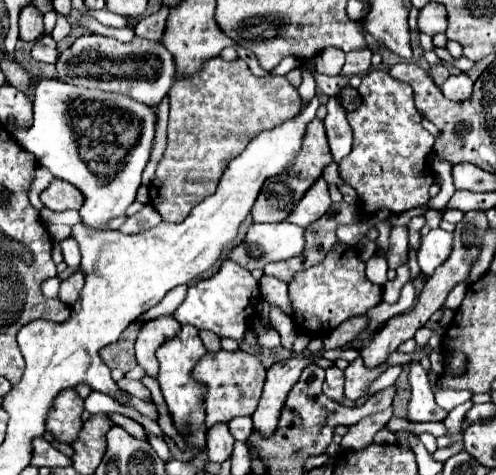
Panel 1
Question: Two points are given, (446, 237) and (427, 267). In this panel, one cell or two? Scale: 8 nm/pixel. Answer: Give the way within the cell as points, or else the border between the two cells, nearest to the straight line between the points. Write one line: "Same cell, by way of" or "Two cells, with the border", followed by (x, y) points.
Same cell, by way of (431, 259)

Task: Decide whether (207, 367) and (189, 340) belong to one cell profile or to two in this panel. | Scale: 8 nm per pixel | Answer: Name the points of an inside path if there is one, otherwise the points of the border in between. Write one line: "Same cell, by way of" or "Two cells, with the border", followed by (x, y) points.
Two cells, with the border (206, 432), (204, 424), (204, 394), (206, 387), (192, 378), (192, 372), (195, 365), (200, 361), (200, 358), (206, 355), (207, 351)

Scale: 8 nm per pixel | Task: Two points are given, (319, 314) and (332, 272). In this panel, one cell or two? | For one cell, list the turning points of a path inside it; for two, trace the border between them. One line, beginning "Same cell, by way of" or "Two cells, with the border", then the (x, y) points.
Same cell, by way of (335, 295)

